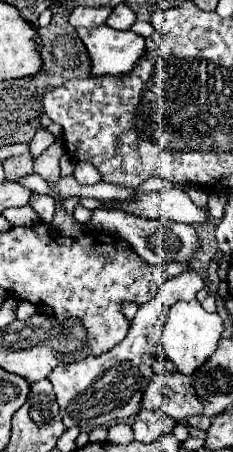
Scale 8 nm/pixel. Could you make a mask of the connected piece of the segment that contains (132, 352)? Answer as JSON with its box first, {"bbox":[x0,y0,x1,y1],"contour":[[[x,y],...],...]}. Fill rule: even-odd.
{"bbox":[48,268,206,432],"contour":[[[190,268],[178,278],[170,278],[166,284],[160,286],[158,294],[150,302],[138,308],[126,338],[120,344],[116,344],[110,352],[102,356],[88,356],[88,360],[80,364],[60,364],[48,374],[66,428],[78,426],[80,430],[88,432],[92,428],[106,426],[112,420],[130,418],[140,412],[142,394],[154,376],[152,362],[160,346],[158,342],[162,342],[162,330],[166,324],[168,310],[180,300],[196,298],[196,292],[204,288],[204,274],[206,268]]]}

